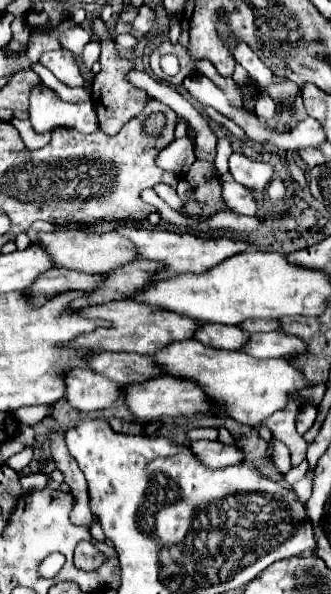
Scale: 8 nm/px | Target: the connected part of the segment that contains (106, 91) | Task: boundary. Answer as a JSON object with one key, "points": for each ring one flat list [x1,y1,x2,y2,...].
{"points":[[93,20,93,32,99,36,99,42,101,42,101,58,99,58,99,64,101,64,101,72,95,74,95,80,93,80,93,86,91,86,91,102,95,106,95,112,97,112,97,118,99,118,99,128,107,134,115,134,119,132,131,118,139,116,149,100,147,92,133,86,129,80,127,80,127,74,135,70,135,62,129,60,127,56,123,56,117,48,115,48,115,42,107,30,107,26,103,24,103,20]]}

